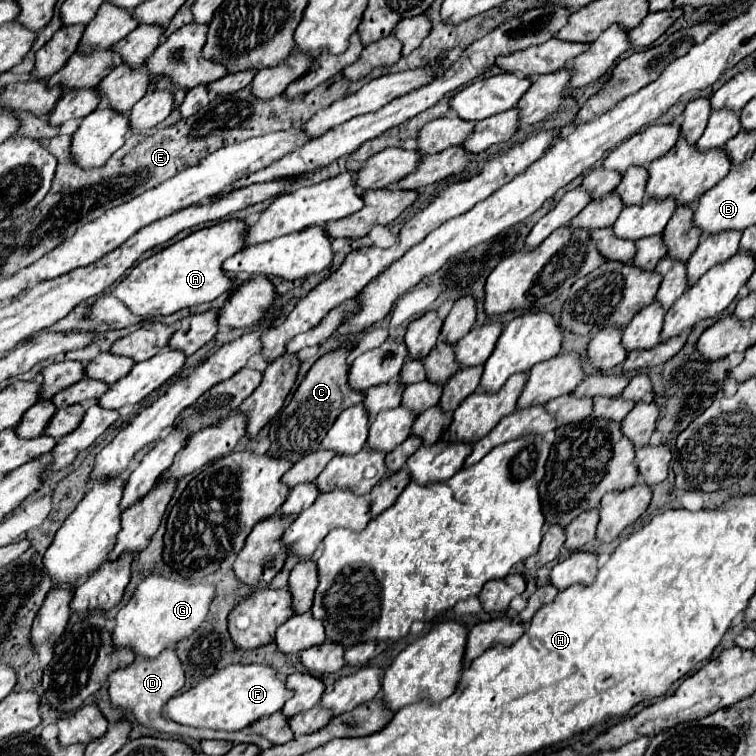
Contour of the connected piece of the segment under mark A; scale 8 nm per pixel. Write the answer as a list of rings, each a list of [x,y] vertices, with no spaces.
[[[227,219],[153,253],[149,259],[135,265],[111,293],[101,295],[87,315],[99,323],[115,323],[115,329],[121,329],[151,319],[153,315],[171,315],[179,309],[217,299],[233,287],[233,279],[223,269],[223,261],[245,247],[243,237],[247,237],[247,229],[249,225],[245,221]]]

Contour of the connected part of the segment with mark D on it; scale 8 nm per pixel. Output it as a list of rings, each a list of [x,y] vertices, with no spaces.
[[[165,649],[157,659],[135,661],[127,669],[119,669],[119,671],[111,673],[111,677],[109,677],[109,701],[111,701],[111,705],[115,709],[129,711],[139,725],[143,725],[147,729],[153,729],[157,733],[183,735],[183,737],[193,737],[193,739],[229,740],[236,743],[236,745],[239,743],[253,743],[261,750],[274,746],[269,740],[254,734],[249,727],[237,732],[226,732],[210,729],[193,729],[193,727],[177,725],[173,721],[165,721],[163,715],[161,715],[161,707],[167,703],[167,699],[171,699],[183,687],[183,683],[185,683],[183,667],[181,667],[175,651],[173,649]]]

